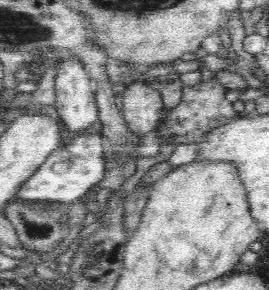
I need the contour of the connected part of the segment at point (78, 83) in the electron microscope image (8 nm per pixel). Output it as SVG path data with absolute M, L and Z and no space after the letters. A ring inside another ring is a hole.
M62 60L55 75L55 90L57 101L54 106L63 129L74 133L97 123L98 107L93 81L81 60Z

